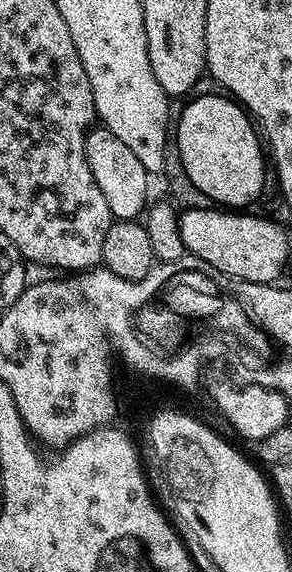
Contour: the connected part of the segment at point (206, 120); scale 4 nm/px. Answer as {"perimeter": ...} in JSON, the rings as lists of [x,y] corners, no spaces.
{"perimeter":[[[222,96],[199,97],[196,101],[189,102],[179,117],[179,126],[176,129],[174,126],[173,145],[181,155],[185,175],[193,179],[193,183],[206,200],[207,197],[211,200],[208,202],[219,207],[247,207],[250,206],[247,205],[250,201],[260,200],[263,191],[265,149],[264,146],[263,149],[259,146],[261,137],[247,110],[230,96]]]}

